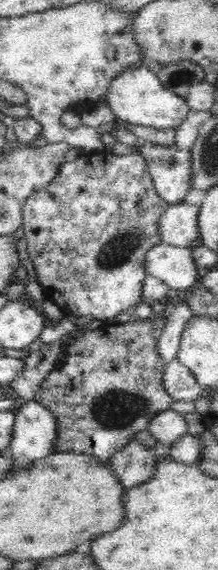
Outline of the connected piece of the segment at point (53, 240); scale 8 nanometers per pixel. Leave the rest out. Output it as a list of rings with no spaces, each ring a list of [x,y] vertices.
[[[135,150],[131,154],[114,154],[112,151],[91,152],[90,154],[80,154],[77,158],[66,159],[61,166],[61,174],[57,176],[51,188],[41,193],[36,193],[30,197],[22,210],[24,215],[23,229],[24,237],[28,242],[30,258],[34,263],[39,284],[43,287],[45,299],[51,300],[57,304],[63,312],[71,311],[81,316],[93,316],[99,321],[117,321],[129,316],[134,307],[149,302],[145,298],[145,278],[150,276],[147,272],[147,256],[148,253],[155,249],[155,246],[162,244],[163,235],[160,232],[160,223],[163,214],[167,213],[170,203],[159,195],[158,188],[155,187],[155,179],[149,172],[143,153]]]

